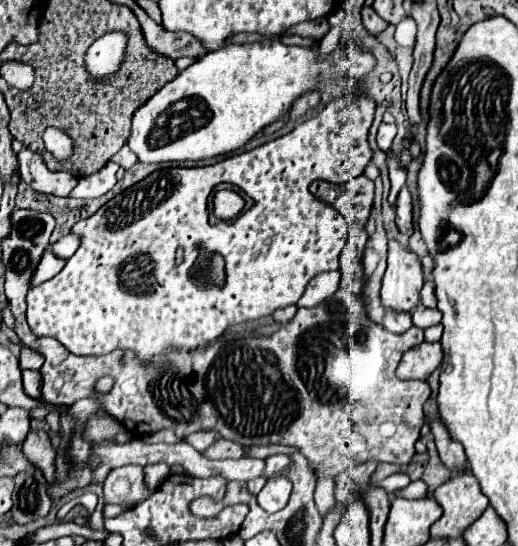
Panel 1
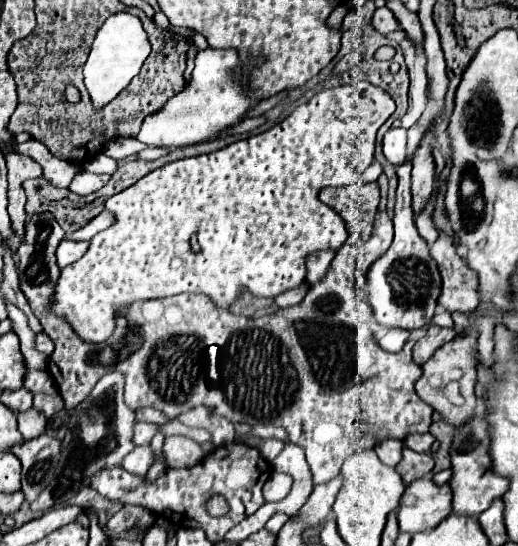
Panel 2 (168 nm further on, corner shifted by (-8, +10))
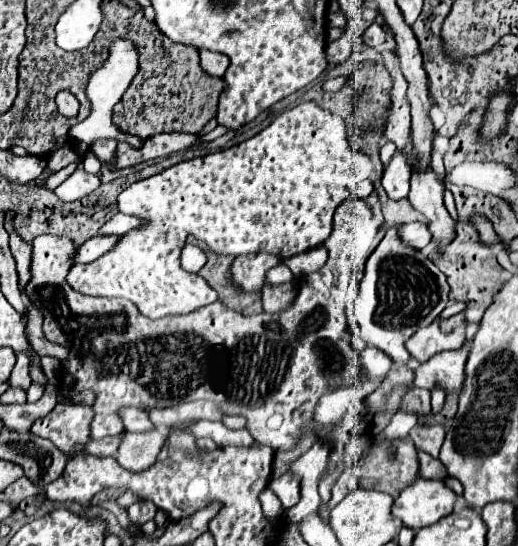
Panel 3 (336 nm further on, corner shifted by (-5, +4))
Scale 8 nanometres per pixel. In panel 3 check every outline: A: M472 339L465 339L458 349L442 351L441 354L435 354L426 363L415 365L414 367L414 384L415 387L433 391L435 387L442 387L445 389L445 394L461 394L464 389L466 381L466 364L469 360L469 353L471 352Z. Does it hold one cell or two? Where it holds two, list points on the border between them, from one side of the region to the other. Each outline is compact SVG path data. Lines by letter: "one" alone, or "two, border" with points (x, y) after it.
A: one

